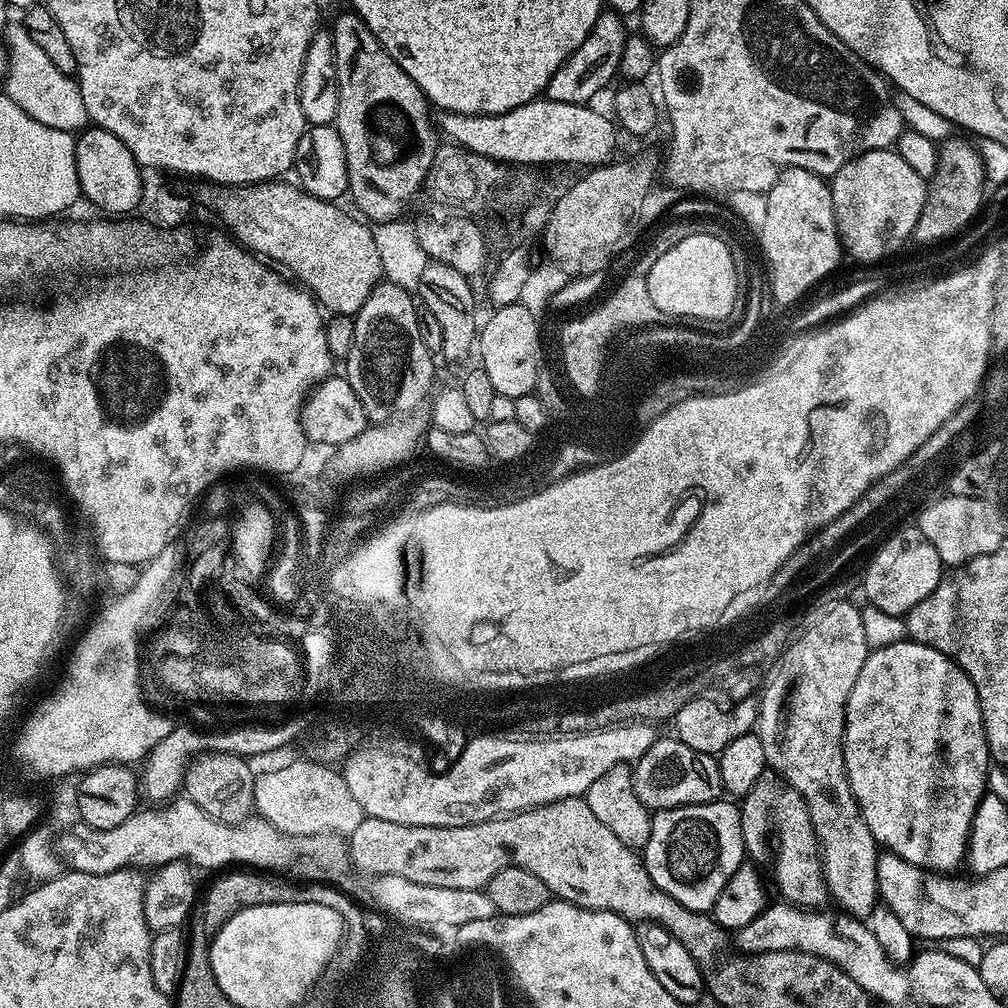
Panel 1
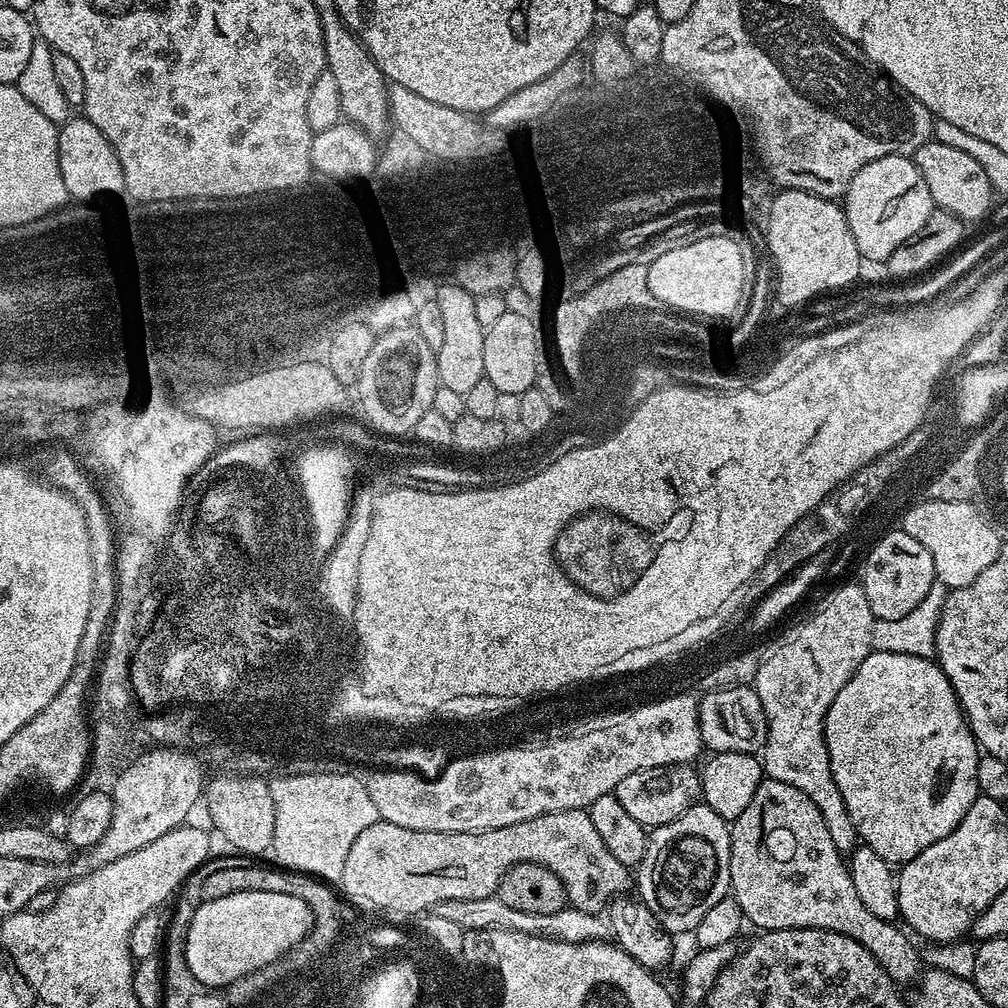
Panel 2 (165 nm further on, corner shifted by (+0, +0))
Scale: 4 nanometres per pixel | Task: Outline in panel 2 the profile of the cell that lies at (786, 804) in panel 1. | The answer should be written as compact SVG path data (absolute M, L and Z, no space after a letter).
M767 778L761 780L746 810L742 810L742 814L731 821L730 831L730 895L738 902L749 925L752 923L756 930L765 932L791 928L821 928L827 932L837 932L866 946L866 950L874 954L884 973L897 985L905 986L911 980L912 983L919 981L922 975L920 952L912 945L913 937L899 923L874 918L874 914L870 914L870 910L862 906L862 898L858 898L858 890L854 890L845 857L834 846L830 830L826 830L826 822L822 822L822 814L818 814L818 806L814 806L814 802L810 802L810 798L806 798L806 794L798 790L798 786Z

